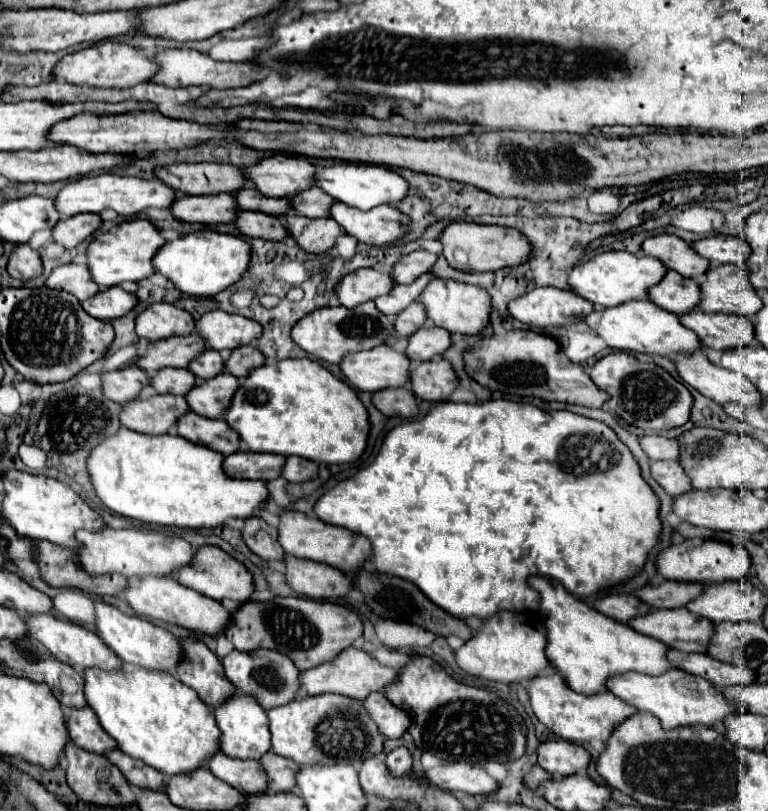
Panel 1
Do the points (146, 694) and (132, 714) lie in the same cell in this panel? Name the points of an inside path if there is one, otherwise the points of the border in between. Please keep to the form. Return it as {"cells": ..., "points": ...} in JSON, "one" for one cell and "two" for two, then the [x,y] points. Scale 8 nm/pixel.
{"cells":"one","points":[[140,705]]}

